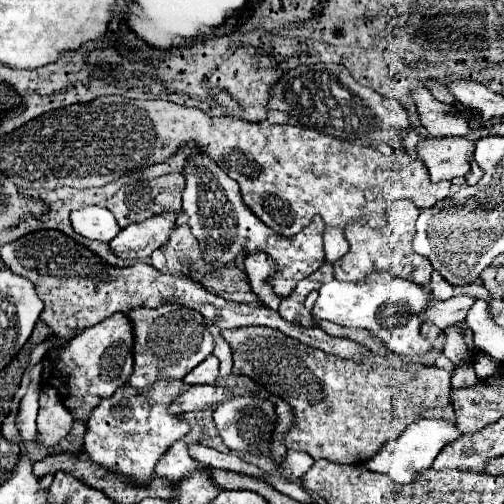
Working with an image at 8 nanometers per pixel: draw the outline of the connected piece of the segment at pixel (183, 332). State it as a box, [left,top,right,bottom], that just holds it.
[127,304,213,390]

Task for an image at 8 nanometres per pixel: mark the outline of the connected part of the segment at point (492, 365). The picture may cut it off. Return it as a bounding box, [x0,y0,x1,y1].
[473,352,497,380]

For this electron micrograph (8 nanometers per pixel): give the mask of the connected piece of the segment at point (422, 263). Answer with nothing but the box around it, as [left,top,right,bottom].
[333,200,433,286]

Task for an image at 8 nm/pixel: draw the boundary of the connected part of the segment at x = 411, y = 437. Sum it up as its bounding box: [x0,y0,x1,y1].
[365,418,461,484]

